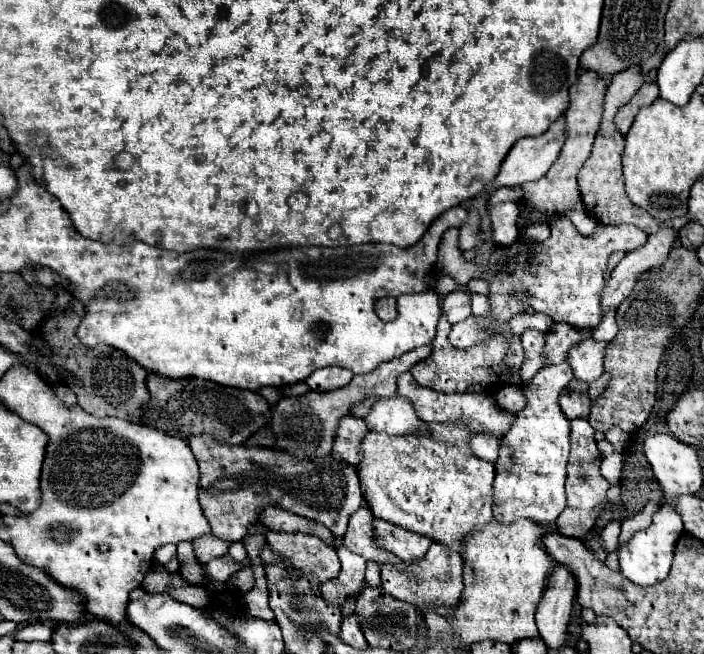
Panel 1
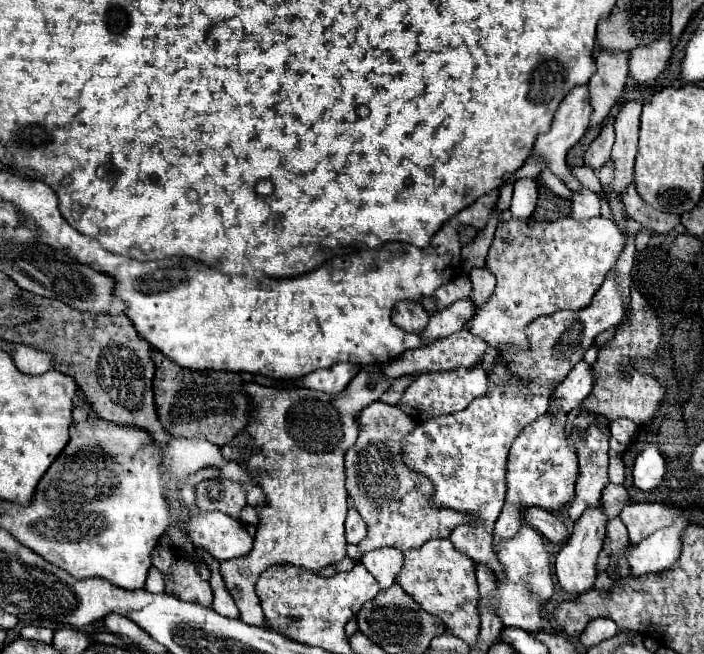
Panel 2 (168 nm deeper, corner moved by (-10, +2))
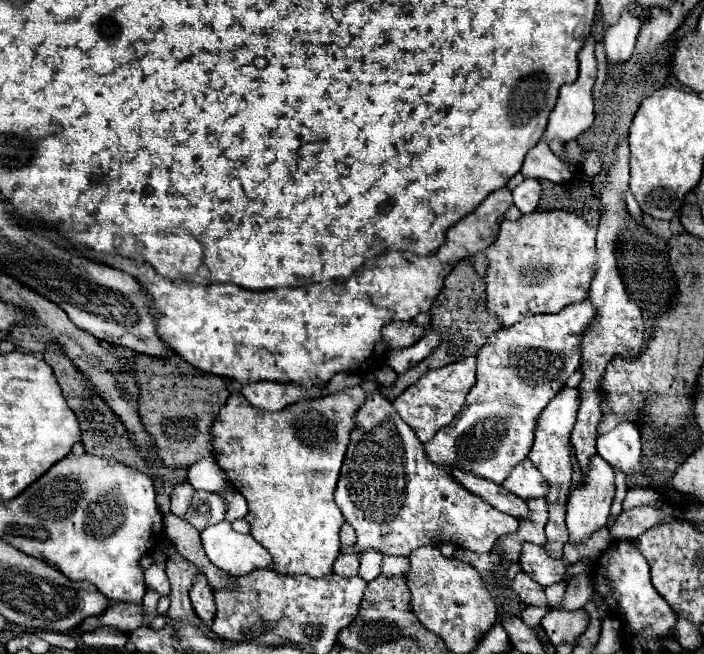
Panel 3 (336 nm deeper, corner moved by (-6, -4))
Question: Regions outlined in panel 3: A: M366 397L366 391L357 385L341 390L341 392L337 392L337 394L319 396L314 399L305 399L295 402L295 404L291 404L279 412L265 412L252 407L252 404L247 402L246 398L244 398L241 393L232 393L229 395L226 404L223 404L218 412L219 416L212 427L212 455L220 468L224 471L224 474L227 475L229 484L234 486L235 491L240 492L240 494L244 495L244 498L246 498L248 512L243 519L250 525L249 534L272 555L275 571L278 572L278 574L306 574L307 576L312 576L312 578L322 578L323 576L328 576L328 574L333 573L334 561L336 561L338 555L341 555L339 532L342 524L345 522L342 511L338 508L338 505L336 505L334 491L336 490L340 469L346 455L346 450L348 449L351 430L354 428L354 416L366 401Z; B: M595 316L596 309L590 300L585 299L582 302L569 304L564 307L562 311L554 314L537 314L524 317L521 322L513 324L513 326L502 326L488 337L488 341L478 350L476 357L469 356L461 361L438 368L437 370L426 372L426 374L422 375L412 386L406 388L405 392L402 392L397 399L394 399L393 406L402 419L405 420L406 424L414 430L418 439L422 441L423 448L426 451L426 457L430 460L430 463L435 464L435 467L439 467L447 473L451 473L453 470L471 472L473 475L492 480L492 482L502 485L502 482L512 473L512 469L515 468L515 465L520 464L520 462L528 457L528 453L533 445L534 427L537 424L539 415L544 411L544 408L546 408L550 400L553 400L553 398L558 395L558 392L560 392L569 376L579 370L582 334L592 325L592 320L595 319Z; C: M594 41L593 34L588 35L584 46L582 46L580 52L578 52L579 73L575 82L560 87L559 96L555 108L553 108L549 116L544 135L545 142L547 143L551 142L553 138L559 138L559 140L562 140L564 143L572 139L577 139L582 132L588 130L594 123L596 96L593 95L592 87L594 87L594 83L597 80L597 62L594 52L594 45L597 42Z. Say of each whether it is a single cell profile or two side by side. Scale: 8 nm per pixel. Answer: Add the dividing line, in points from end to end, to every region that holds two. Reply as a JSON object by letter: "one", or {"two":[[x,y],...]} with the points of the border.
{"A":"one","B":{"two":[[475,357],[475,381],[465,395],[461,410],[450,423],[423,443]]},"C":"one"}

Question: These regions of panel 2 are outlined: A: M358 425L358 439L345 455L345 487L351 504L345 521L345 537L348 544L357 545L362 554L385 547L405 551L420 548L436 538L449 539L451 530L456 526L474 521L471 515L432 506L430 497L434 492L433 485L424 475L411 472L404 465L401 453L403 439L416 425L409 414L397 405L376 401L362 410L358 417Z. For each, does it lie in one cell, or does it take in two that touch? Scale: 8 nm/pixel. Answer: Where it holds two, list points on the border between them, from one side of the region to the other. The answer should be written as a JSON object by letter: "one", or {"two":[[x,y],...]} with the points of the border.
{"A":{"two":[[351,504],[367,527],[366,535],[357,545]]}}

